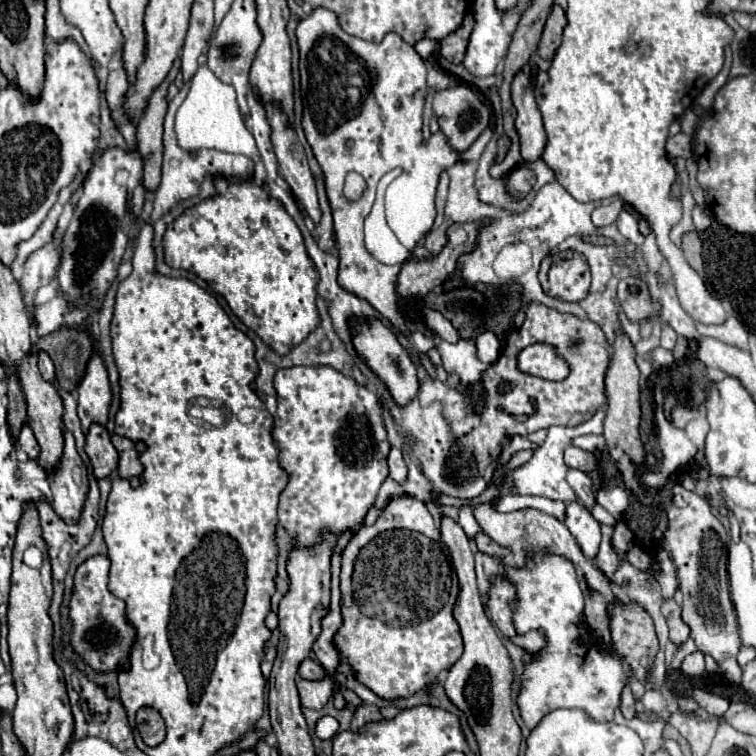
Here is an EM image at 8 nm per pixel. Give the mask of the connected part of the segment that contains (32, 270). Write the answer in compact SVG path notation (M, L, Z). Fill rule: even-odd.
M53 243L35 251L27 259L27 263L23 267L23 277L19 281L19 285L23 289L23 295L25 295L27 309L31 309L31 299L33 299L35 291L41 285L47 285L55 277L57 265L59 265L59 253L53 249Z

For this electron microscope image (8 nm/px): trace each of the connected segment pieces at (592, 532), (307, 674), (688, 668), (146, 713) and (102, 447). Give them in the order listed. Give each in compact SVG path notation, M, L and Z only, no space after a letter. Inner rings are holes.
M581 501L567 503L565 525L571 531L571 535L577 539L583 553L589 559L593 559L597 555L597 549L599 549L601 531L599 531L599 521L591 515L591 511Z
M305 661L299 667L299 675L303 679L321 679L321 677L325 677L325 671L317 661Z
M695 651L695 653L687 655L687 657L681 661L681 669L683 669L683 673L687 673L687 675L691 675L691 677L705 675L703 653L701 653L701 651Z
M143 707L137 713L137 729L149 747L155 747L165 739L165 723L163 723L159 711L155 711L155 709Z
M93 423L93 427L85 435L85 453L91 459L93 473L97 479L107 477L117 469L117 451L111 445L107 429L99 423Z

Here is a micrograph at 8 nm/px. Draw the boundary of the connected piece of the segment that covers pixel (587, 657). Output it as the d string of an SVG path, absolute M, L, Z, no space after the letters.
M531 555L523 569L505 565L505 573L517 585L517 603L513 605L517 633L543 629L549 641L547 649L525 669L523 691L517 699L525 725L535 729L555 709L581 709L601 723L613 721L613 711L619 707L619 695L631 669L621 657L603 653L603 647L579 643L589 633L583 625L583 591L571 561L557 555Z

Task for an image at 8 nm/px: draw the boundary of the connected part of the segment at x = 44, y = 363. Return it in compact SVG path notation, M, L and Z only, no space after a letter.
M39 353L39 371L41 371L41 377L43 377L45 381L53 381L53 379L55 379L53 361L49 359L47 353Z

